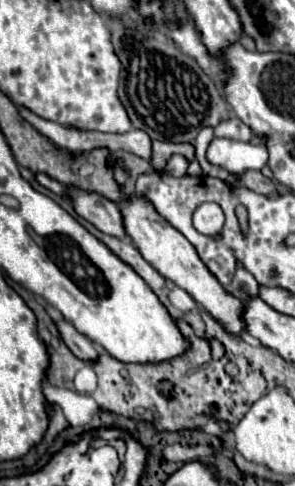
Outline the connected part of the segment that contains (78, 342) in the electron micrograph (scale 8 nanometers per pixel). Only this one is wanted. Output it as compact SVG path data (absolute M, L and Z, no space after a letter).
M63 319L63 321L57 321L57 327L59 327L63 341L67 343L67 347L73 351L73 355L77 359L83 359L83 361L89 361L89 363L95 363L99 359L99 353L93 347L93 343L85 335L81 335L71 323L67 323Z

